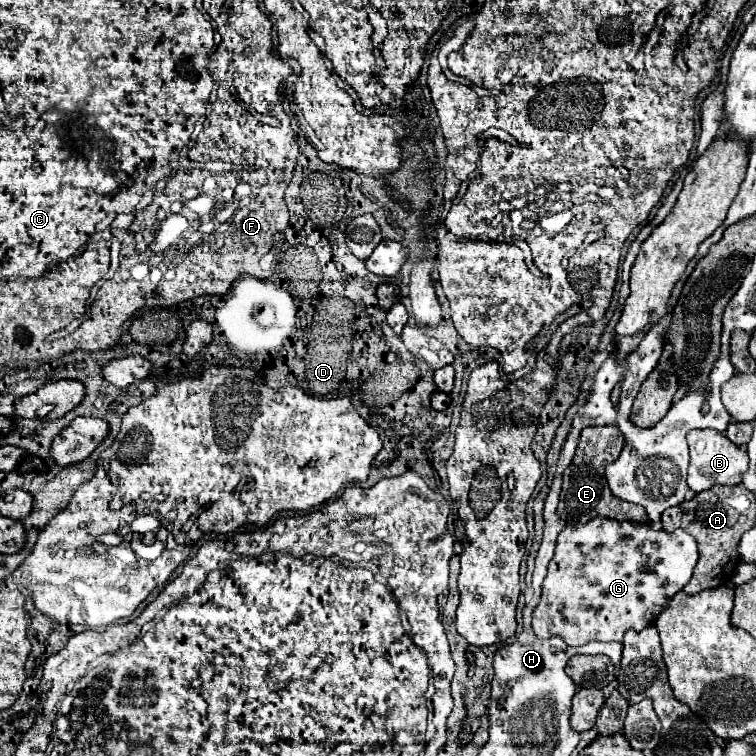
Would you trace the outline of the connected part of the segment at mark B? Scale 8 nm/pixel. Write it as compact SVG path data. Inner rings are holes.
M696 429L688 433L690 445L690 467L688 467L688 487L694 493L706 491L714 485L736 485L742 481L742 473L748 471L748 455L736 447L726 435L714 429Z

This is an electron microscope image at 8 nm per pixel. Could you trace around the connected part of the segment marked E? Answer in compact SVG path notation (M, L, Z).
M614 425L606 427L586 427L580 435L580 445L576 451L576 457L572 465L564 471L564 487L560 495L560 505L558 505L558 515L566 523L588 523L590 519L598 515L606 515L616 521L632 521L632 523L648 523L646 511L642 507L632 507L632 503L612 499L606 477L604 477L604 467L606 459L618 459L620 451L624 447L624 437Z

